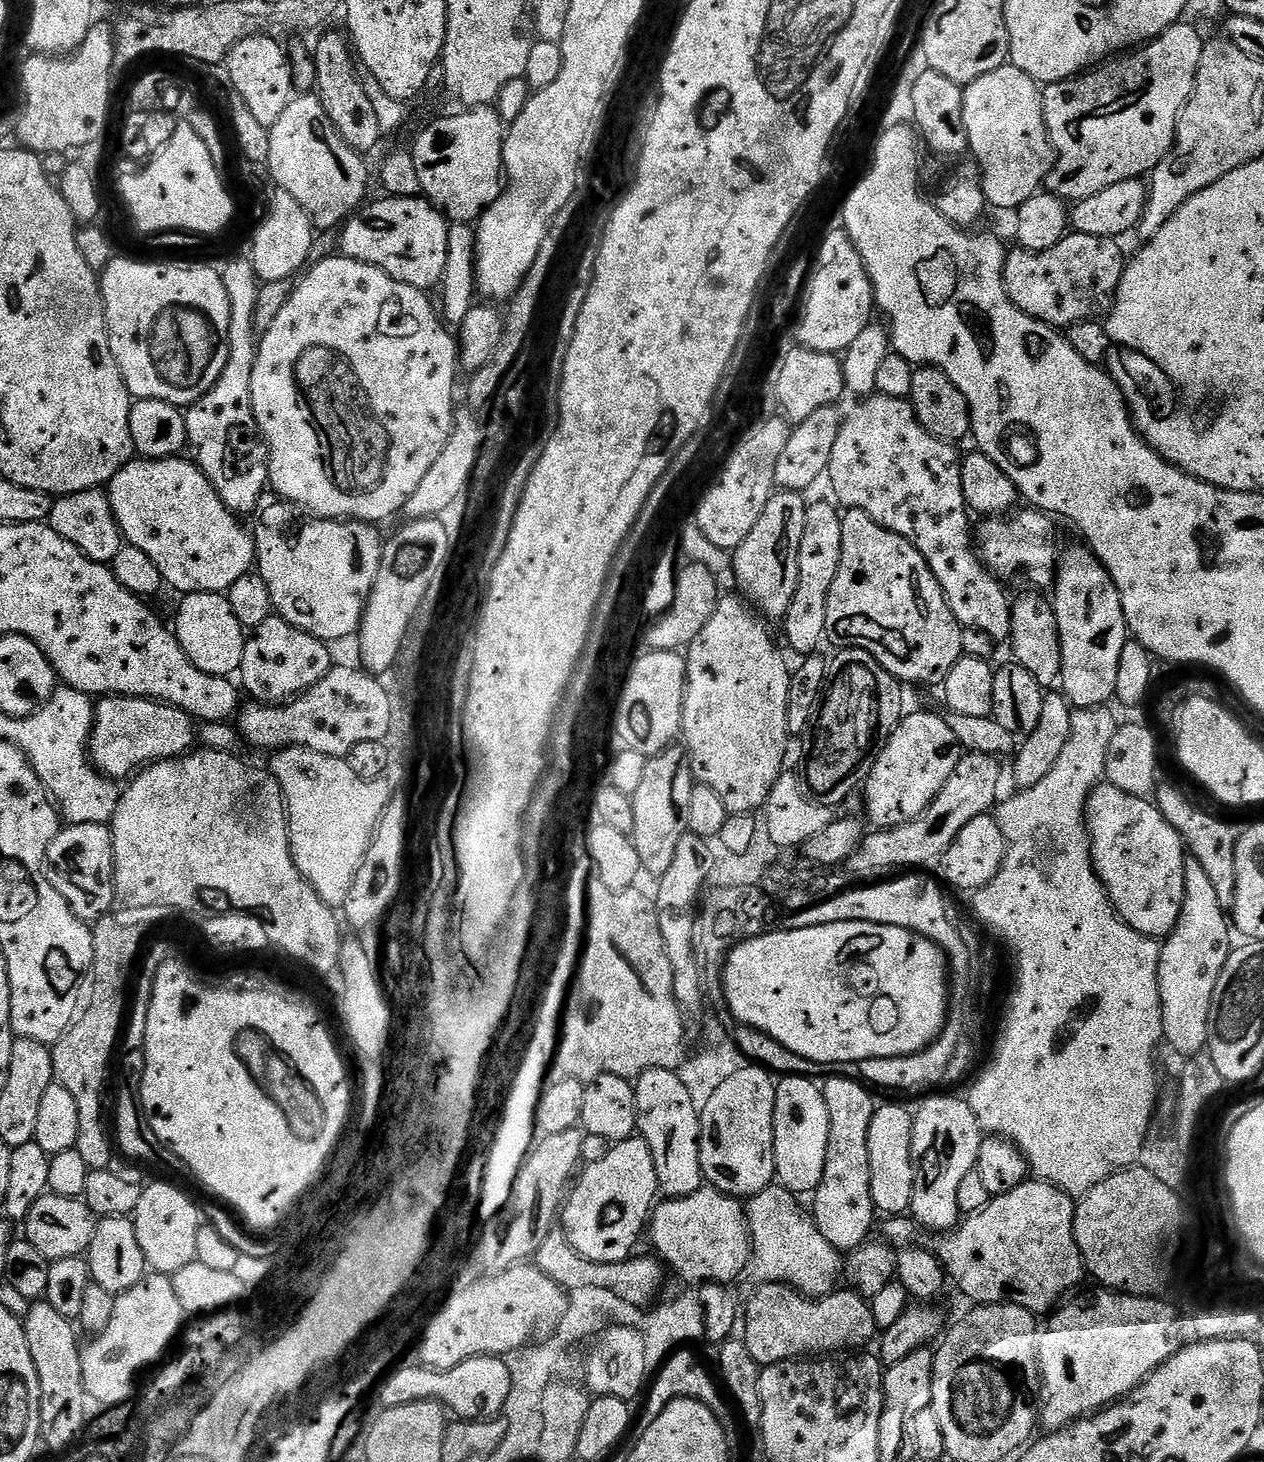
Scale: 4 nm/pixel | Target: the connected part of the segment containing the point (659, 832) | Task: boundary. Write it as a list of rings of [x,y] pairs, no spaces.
[[[673,746],[656,756],[648,757],[638,790],[630,794],[634,806],[632,845],[634,850],[638,850],[641,869],[647,875],[649,872],[653,878],[664,876],[666,870],[670,870],[670,862],[674,862],[674,850],[678,850],[678,842],[689,835],[688,815],[694,777],[687,751],[679,747]]]

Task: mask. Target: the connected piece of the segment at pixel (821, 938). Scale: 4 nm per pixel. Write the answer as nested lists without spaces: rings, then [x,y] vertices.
[[[836,921],[830,925],[810,926],[809,929],[781,928],[769,930],[760,936],[750,936],[741,940],[736,948],[727,953],[724,968],[725,1002],[737,1025],[754,1030],[762,1030],[762,1034],[770,1034],[774,1042],[782,1042],[786,1050],[794,1050],[802,1058],[814,1062],[817,1066],[824,1064],[852,1064],[858,1066],[866,1059],[898,1058],[914,1056],[929,1048],[944,1031],[949,1018],[950,969],[946,954],[932,940],[909,929],[892,925],[878,925],[874,922]]]

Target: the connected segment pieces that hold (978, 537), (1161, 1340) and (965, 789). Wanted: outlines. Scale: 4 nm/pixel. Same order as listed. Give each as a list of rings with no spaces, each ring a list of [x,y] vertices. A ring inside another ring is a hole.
[[[1031,506],[1025,509],[1025,512],[1013,511],[1009,520],[1004,514],[993,514],[981,519],[981,524],[978,524],[974,532],[974,540],[982,563],[988,567],[989,572],[995,574],[997,580],[1025,580],[1028,583],[1025,585],[1033,589],[1048,590],[1055,585],[1060,556],[1060,548],[1056,546],[1057,521],[1047,512]]]
[[[1100,1290],[1093,1300],[1084,1300],[1081,1304],[1068,1304],[1057,1307],[1051,1313],[1052,1321],[1048,1329],[1038,1336],[1040,1349],[1040,1394],[1038,1397],[1038,1424],[1041,1429],[1055,1430],[1067,1428],[1069,1424],[1084,1419],[1086,1416],[1101,1412],[1102,1409],[1117,1400],[1129,1396],[1142,1381],[1149,1376],[1162,1362],[1166,1362],[1176,1353],[1176,1340],[1168,1340],[1172,1332],[1164,1328],[1164,1336],[1160,1336],[1160,1320],[1168,1324],[1172,1320],[1172,1308],[1163,1304],[1137,1300],[1127,1292]]]
[[[970,752],[961,755],[958,766],[954,766],[954,774],[950,774],[950,778],[946,778],[946,786],[942,786],[942,790],[938,790],[938,794],[930,802],[930,806],[926,806],[926,810],[922,810],[922,814],[918,814],[918,818],[914,818],[909,824],[899,824],[897,828],[872,830],[865,835],[864,841],[858,845],[846,863],[850,870],[854,870],[857,881],[879,881],[882,876],[880,872],[888,872],[891,868],[926,870],[922,868],[928,868],[931,864],[933,866],[939,865],[940,859],[946,854],[946,850],[950,846],[950,842],[954,842],[954,838],[958,838],[960,831],[972,819],[987,816],[995,809],[998,803],[996,791],[1000,788],[1000,764],[1001,761],[997,757],[986,754]]]

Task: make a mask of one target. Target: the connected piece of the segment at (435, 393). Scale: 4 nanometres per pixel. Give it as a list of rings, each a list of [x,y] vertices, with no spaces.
[[[329,254],[324,259],[315,261],[299,277],[299,280],[293,287],[286,306],[278,310],[278,318],[274,318],[274,322],[270,322],[268,329],[259,337],[254,362],[254,378],[250,382],[254,418],[260,427],[260,435],[268,445],[268,482],[271,491],[289,504],[295,504],[297,509],[322,520],[359,520],[361,522],[388,520],[395,512],[397,515],[403,509],[410,494],[414,494],[414,490],[418,487],[418,482],[422,482],[422,478],[426,478],[426,473],[430,471],[430,466],[438,462],[438,454],[442,454],[452,433],[454,413],[458,408],[458,403],[456,404],[457,337],[447,332],[449,329],[445,321],[438,315],[437,309],[436,312],[432,309],[431,302],[424,297],[427,295],[421,289],[406,286],[366,262],[351,260],[343,254]]]

